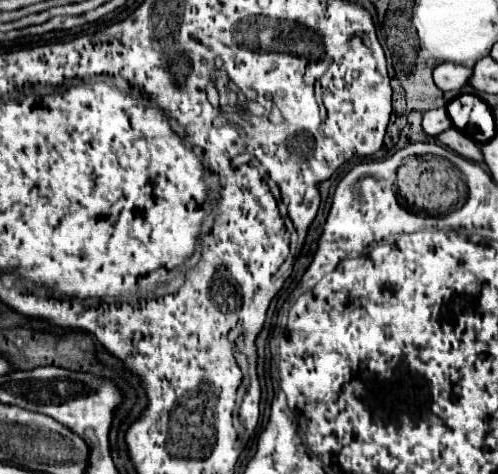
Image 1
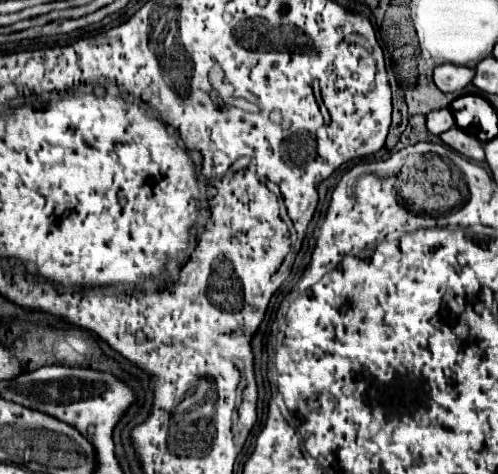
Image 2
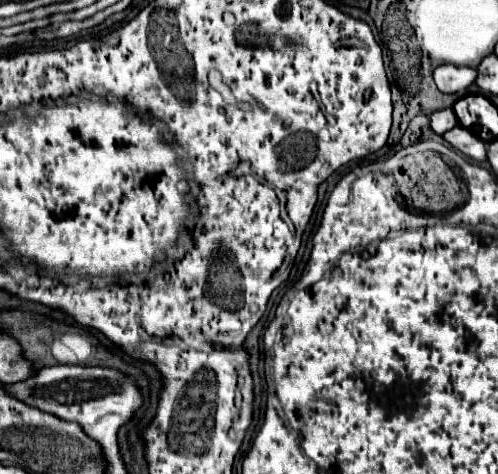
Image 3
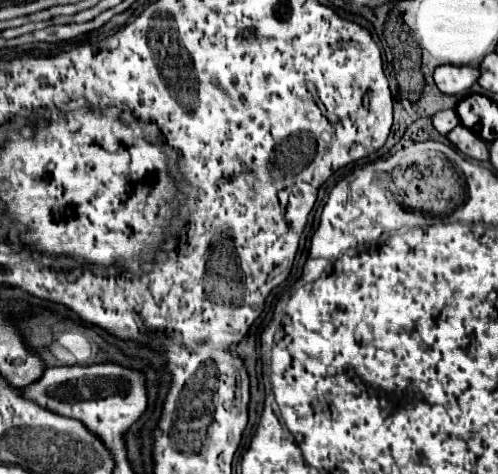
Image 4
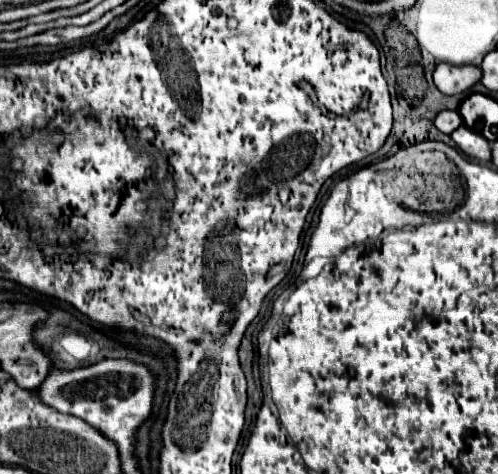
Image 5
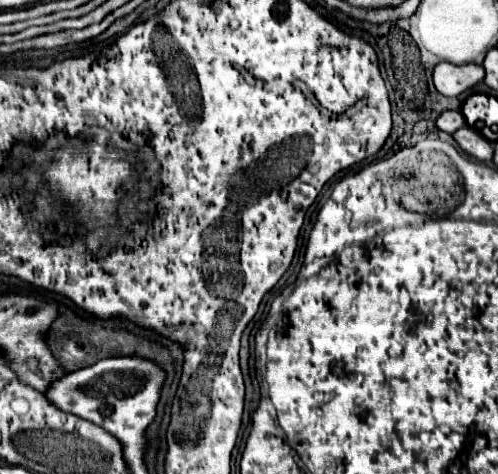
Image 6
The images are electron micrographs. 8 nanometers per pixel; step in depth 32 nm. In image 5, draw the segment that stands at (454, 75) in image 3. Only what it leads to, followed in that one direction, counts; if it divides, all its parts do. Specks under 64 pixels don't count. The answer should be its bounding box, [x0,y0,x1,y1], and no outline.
[434,64,482,94]

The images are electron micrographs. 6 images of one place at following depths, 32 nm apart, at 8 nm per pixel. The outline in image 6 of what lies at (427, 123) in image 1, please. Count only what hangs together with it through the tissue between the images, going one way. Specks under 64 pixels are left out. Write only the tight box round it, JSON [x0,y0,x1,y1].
[436,110,466,134]

